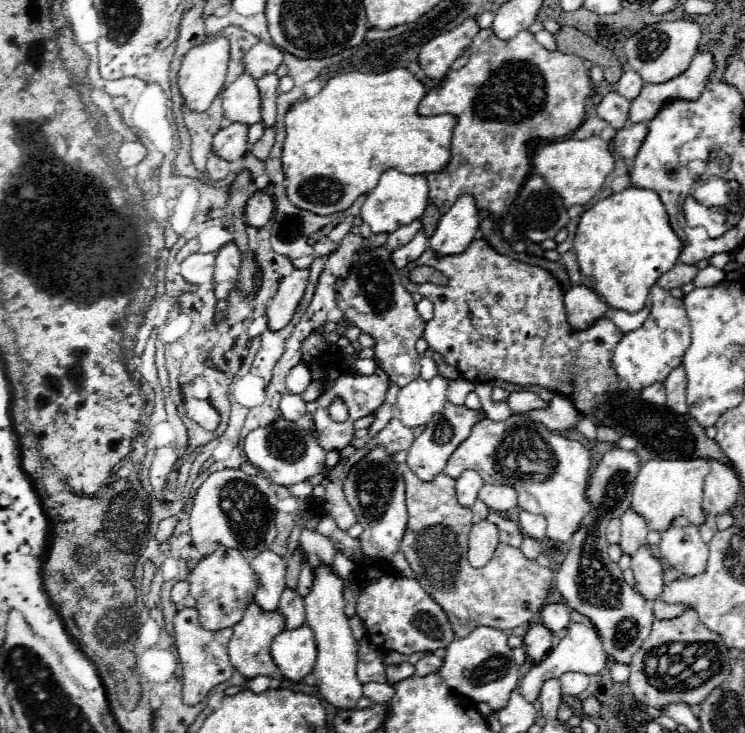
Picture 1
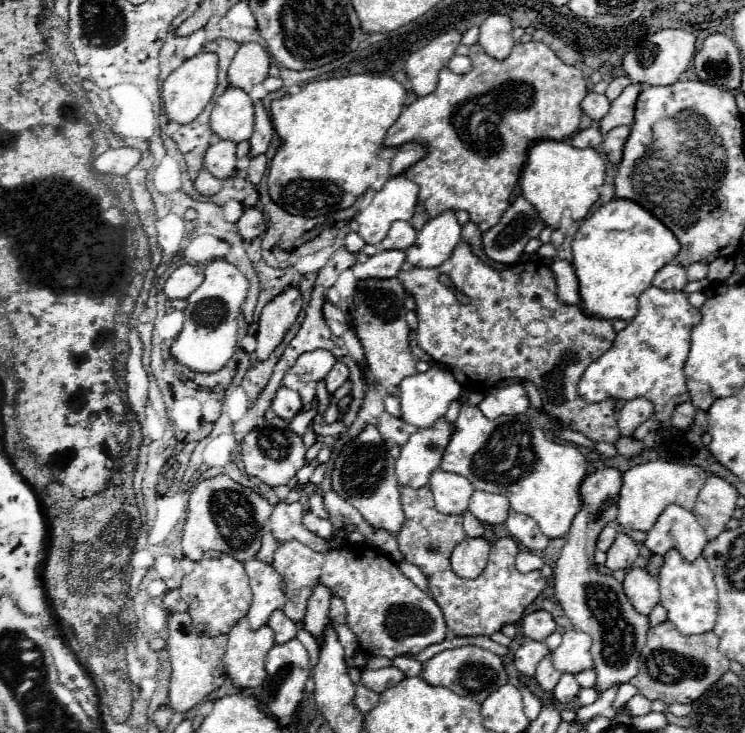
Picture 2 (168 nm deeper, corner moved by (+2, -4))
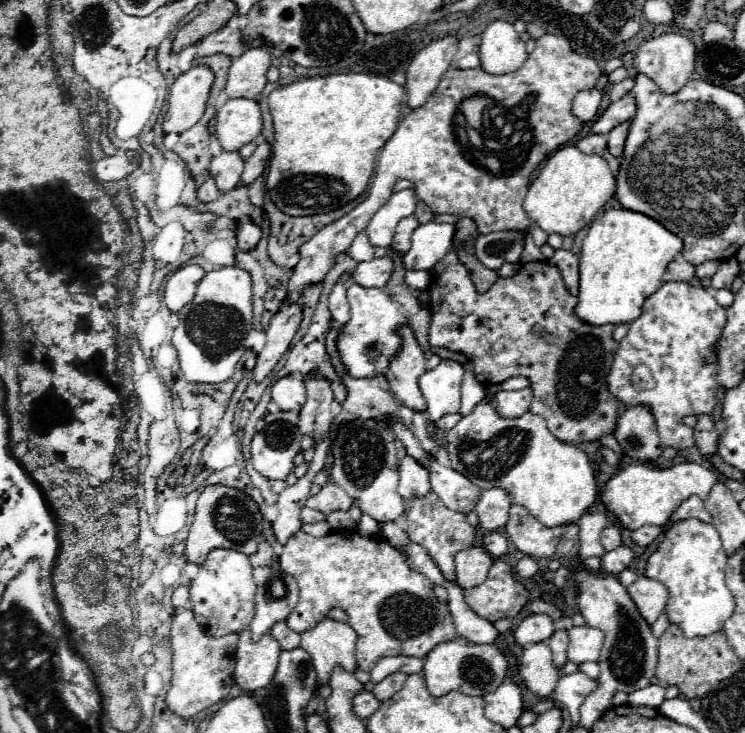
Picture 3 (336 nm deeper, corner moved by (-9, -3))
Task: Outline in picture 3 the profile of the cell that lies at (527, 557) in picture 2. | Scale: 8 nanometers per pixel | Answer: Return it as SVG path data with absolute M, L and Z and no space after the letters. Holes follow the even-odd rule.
M523 557L523 559L517 563L515 571L517 571L517 575L529 579L529 577L533 577L533 575L539 571L539 565L537 565L537 561L535 561L533 557Z

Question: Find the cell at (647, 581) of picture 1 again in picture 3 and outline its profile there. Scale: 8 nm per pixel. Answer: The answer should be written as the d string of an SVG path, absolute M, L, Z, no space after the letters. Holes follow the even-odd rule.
M641 575L641 577L637 577L637 581L633 585L627 587L627 591L633 597L641 615L649 623L655 623L655 619L661 615L661 611L667 605L667 597L669 597L667 587L661 581Z

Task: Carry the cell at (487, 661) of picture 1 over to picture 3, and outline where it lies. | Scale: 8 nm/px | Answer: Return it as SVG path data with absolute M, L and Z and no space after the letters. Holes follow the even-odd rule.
M445 641L439 643L427 655L423 677L431 695L441 697L449 691L461 691L465 695L487 695L493 693L507 677L507 659L495 645L477 645L467 641Z

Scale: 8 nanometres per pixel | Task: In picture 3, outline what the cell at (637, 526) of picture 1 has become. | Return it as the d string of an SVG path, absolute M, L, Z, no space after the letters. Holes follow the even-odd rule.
M621 545L621 547L605 553L601 565L607 575L619 575L623 569L627 569L631 565L633 559L635 559L635 553L631 551L631 547Z

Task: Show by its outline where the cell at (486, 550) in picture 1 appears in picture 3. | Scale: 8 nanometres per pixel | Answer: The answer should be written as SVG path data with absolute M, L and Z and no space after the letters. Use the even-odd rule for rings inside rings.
M469 547L455 555L457 567L457 585L459 587L477 587L487 579L493 557L483 547Z

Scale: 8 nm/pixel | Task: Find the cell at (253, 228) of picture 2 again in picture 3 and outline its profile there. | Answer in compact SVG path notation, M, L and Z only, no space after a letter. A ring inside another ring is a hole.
M245 221L245 223L239 223L237 227L237 241L239 241L239 249L241 251L251 251L259 239L261 239L263 231L259 225L255 225L253 221Z

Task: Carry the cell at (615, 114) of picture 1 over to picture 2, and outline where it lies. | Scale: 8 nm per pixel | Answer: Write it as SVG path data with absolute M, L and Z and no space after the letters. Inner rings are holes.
M588 92L584 96L584 100L580 102L580 110L584 114L588 114L592 120L602 120L606 116L606 112L610 110L610 100L604 94L596 94L596 92Z

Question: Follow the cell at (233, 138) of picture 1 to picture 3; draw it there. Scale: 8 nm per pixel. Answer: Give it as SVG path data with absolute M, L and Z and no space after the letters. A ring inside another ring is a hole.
M221 151L211 159L209 173L213 175L215 183L221 191L229 191L239 185L243 173L243 159L239 151Z

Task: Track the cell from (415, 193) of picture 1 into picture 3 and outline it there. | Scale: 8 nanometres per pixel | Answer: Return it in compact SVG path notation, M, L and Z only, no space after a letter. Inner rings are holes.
M405 189L405 191L393 193L391 199L371 217L371 221L369 221L367 229L365 229L369 239L371 239L371 243L375 247L389 249L397 223L401 219L413 215L415 213L415 205L417 205L415 189Z

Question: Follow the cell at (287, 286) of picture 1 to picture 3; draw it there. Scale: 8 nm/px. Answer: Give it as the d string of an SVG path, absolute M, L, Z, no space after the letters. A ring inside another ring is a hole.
M291 303L273 315L273 319L265 331L267 343L265 343L263 351L257 355L257 365L253 369L255 381L265 379L273 371L273 367L279 363L279 359L289 349L301 321L303 321L303 307L299 303Z

